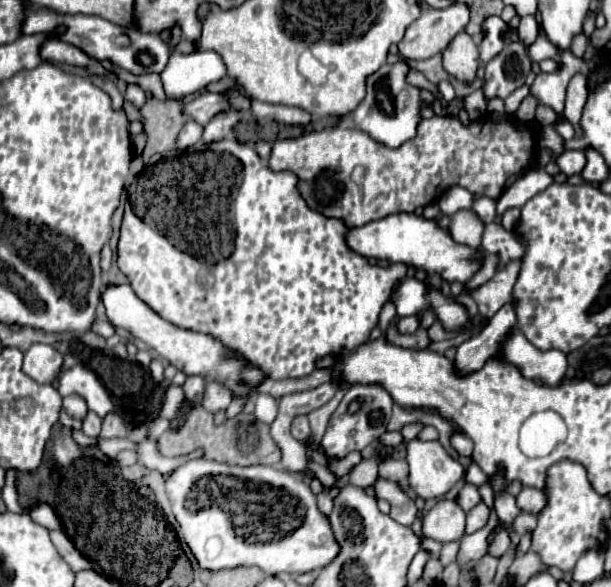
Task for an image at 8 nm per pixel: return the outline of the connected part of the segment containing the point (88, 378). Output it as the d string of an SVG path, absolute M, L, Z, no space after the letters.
M80 362L62 374L58 392L60 392L60 396L80 394L88 402L88 408L94 410L100 418L104 418L108 412L114 410L112 400L110 400L106 388L102 386L102 382L96 378L96 374L92 370L88 370Z

